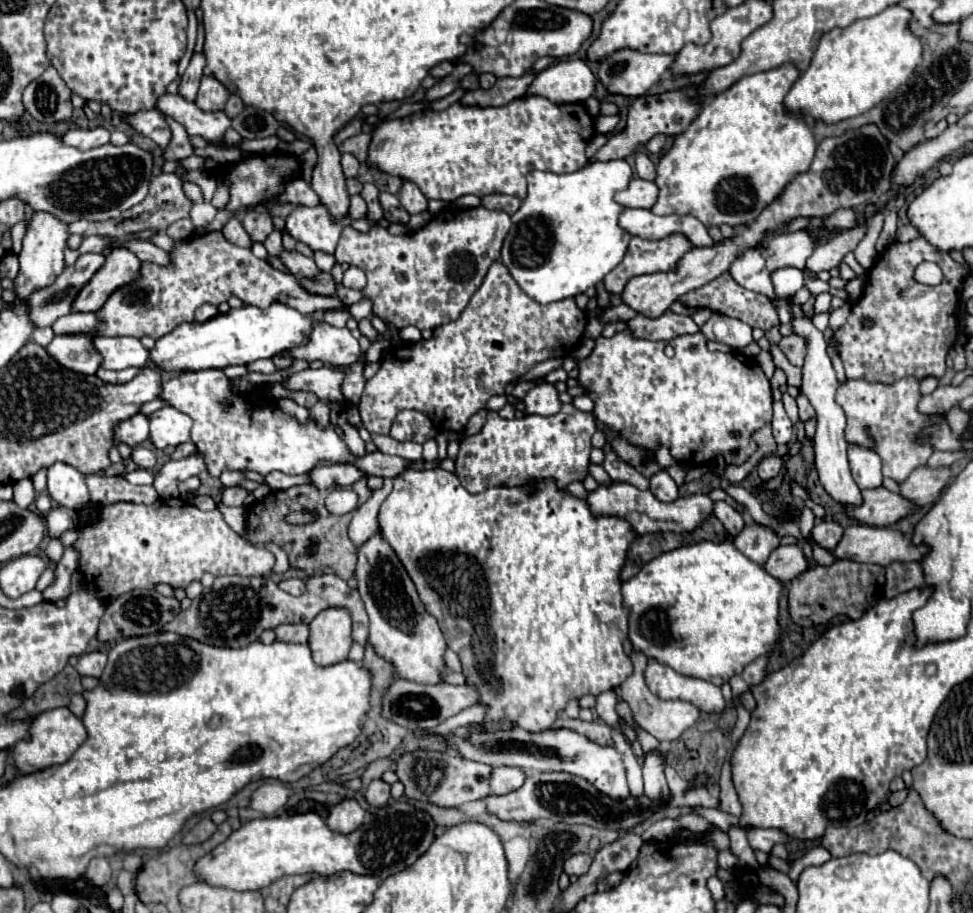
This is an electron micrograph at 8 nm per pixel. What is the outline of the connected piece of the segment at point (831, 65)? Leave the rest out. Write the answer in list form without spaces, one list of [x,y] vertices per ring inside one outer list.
[[[892,5],[846,29],[832,29],[822,35],[810,67],[798,77],[784,99],[786,111],[828,125],[870,111],[876,103],[896,91],[896,87],[906,83],[922,59],[920,39],[908,29],[908,21],[910,11]]]

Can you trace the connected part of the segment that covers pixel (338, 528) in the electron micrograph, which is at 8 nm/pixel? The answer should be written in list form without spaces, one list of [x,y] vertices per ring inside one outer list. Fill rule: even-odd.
[[[298,485],[290,487],[286,491],[272,491],[268,497],[264,497],[260,503],[252,503],[248,507],[248,519],[246,529],[242,537],[248,543],[276,543],[288,553],[290,567],[300,569],[308,575],[330,571],[338,575],[340,579],[348,581],[354,575],[356,569],[356,547],[352,545],[348,537],[348,521],[352,519],[352,513],[346,515],[332,515],[328,513],[324,499],[328,491],[320,491],[314,485]],[[294,509],[316,509],[318,519],[304,527],[292,527],[284,523],[284,515]]]

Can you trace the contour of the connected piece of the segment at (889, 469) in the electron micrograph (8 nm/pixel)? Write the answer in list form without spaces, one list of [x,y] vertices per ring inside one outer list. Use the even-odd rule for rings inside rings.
[[[848,379],[844,385],[838,387],[836,401],[842,405],[848,417],[846,441],[872,447],[882,459],[884,477],[902,483],[916,467],[926,465],[926,459],[930,457],[932,449],[928,445],[916,443],[916,435],[928,423],[930,417],[916,411],[916,405],[920,401],[916,379],[900,379],[900,383],[892,383],[892,385]],[[870,435],[874,443],[870,441]]]

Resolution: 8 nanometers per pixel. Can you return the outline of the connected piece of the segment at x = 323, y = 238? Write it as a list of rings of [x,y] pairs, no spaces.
[[[316,205],[316,207],[296,207],[288,217],[284,231],[292,235],[296,241],[306,243],[312,251],[324,251],[324,253],[334,253],[340,231],[344,225],[350,225],[352,221],[340,219],[334,221],[326,207]]]

